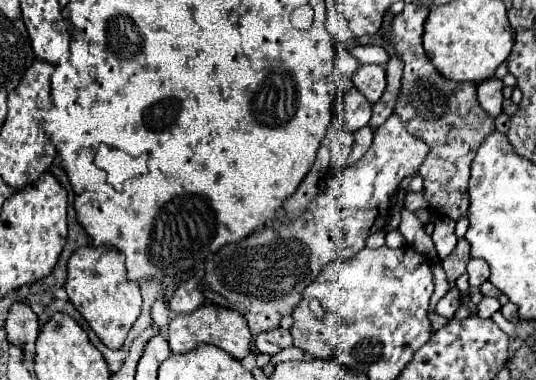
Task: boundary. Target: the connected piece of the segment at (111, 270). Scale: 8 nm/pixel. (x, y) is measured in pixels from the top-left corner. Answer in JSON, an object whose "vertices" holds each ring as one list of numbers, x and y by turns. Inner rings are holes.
{"vertices":[[84,245,76,249,68,261,66,291,72,305,82,313,94,333,106,347,120,349,124,339,140,315,142,295,136,281,128,281,124,267,124,253,108,245]]}

